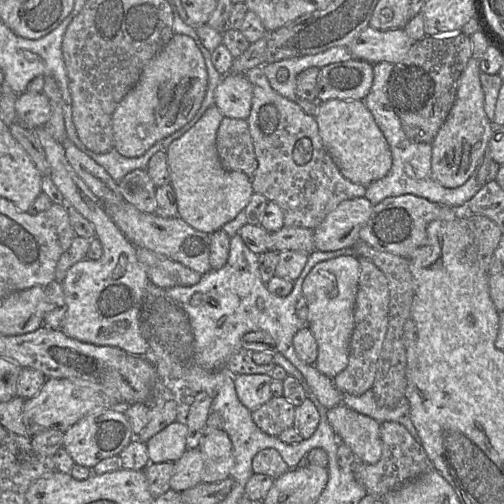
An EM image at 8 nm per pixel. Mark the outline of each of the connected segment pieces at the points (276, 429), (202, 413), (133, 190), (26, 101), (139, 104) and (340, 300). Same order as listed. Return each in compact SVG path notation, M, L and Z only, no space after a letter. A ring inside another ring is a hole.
M284 396L272 397L251 412L252 419L264 433L276 436L293 426L295 406Z
M198 392L187 412L185 424L187 426L186 448L199 448L205 436L205 426L210 412L212 399L205 392Z
M135 169L127 173L119 182L122 198L144 213L155 212L156 186L147 169Z
M24 92L17 96L15 110L18 123L28 129L43 127L48 121L51 106L43 92Z
M174 34L141 72L138 82L112 115L113 147L122 156L142 156L155 143L185 126L197 113L205 97L207 70L194 40Z
M339 256L318 262L302 284L308 313L306 326L311 330L318 347L316 369L333 379L348 364L349 342L354 326L354 307L358 290L359 261L356 256Z

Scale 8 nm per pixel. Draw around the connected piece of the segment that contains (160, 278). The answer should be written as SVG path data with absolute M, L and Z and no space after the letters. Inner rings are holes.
M136 247L136 255L146 271L149 282L158 287L193 286L202 277L183 264L146 248Z

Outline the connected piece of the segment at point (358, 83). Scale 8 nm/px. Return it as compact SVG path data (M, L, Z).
M351 58L326 65L317 80L317 103L331 99L362 100L373 81L373 64Z

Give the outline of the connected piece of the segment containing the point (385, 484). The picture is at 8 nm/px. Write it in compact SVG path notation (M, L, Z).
M389 421L380 423L380 438L382 453L377 463L367 464L356 461L352 465L357 482L367 491L367 494L384 498L390 491L433 470L422 445L400 423Z

